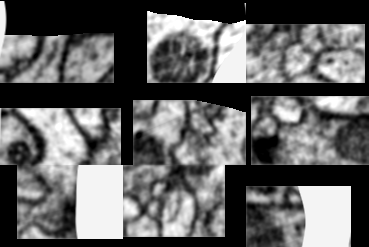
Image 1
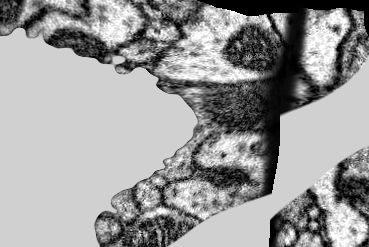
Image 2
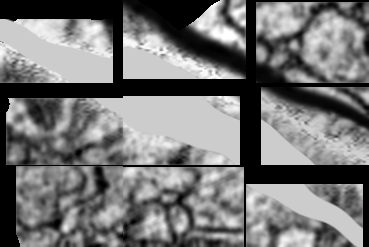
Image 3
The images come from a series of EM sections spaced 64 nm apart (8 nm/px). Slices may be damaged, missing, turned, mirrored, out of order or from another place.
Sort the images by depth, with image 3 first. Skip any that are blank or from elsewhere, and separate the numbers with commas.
3, 2, 1

